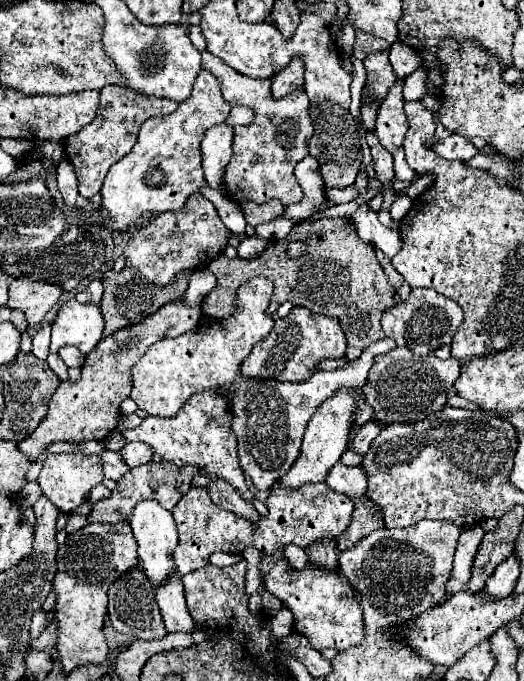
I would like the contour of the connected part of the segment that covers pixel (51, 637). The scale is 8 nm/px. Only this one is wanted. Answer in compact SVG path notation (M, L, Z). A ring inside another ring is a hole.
M52 621L52 625L40 635L40 637L36 637L36 639L32 639L32 643L30 643L30 647L34 647L34 649L42 649L42 651L48 651L50 655L52 655L52 659L56 661L56 621Z

